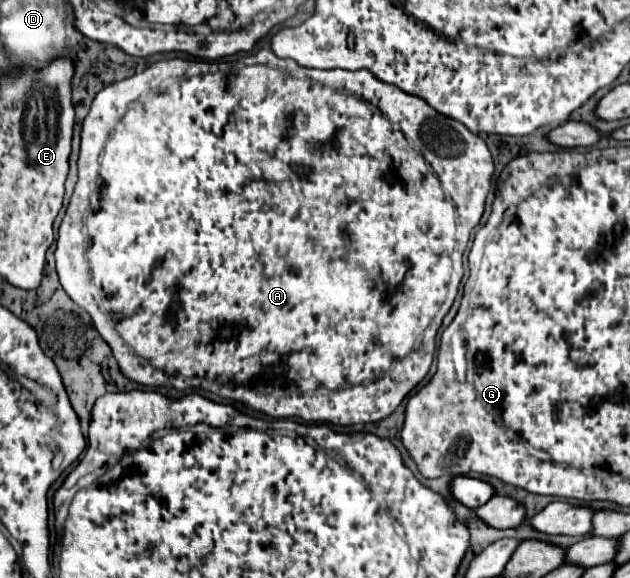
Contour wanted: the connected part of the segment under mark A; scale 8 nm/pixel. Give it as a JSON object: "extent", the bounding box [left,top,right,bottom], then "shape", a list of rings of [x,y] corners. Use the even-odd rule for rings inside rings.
{"extent":[55,49,495,427],"shape":[[[261,49],[255,55],[251,55],[249,61],[245,63],[245,67],[231,69],[226,62],[219,62],[217,67],[212,66],[212,63],[205,63],[203,60],[173,58],[171,61],[159,61],[159,63],[151,65],[149,69],[145,69],[143,73],[133,75],[129,79],[123,79],[119,83],[107,85],[105,89],[101,89],[97,93],[97,97],[93,99],[91,111],[87,113],[87,117],[83,121],[83,129],[81,129],[79,181],[77,181],[75,191],[71,195],[71,201],[69,201],[69,207],[67,207],[65,217],[61,221],[61,227],[59,227],[59,233],[57,233],[57,243],[55,243],[55,261],[57,261],[57,273],[59,273],[61,287],[79,307],[83,307],[91,315],[97,333],[111,347],[113,357],[119,363],[121,373],[127,379],[131,379],[139,385],[159,387],[159,385],[169,385],[171,383],[179,391],[197,387],[197,389],[209,391],[209,393],[213,393],[217,397],[223,397],[223,399],[241,401],[245,407],[249,407],[253,411],[261,411],[261,413],[265,413],[269,417],[275,417],[275,419],[299,417],[307,423],[331,423],[331,425],[341,425],[341,427],[355,425],[355,423],[381,421],[381,419],[389,417],[399,407],[399,403],[405,399],[405,395],[411,389],[415,389],[425,379],[425,375],[429,373],[429,367],[433,363],[433,353],[435,353],[437,329],[442,326],[443,318],[448,313],[458,293],[464,274],[462,259],[470,240],[471,229],[479,223],[479,219],[483,215],[483,209],[485,209],[483,207],[485,197],[491,189],[491,181],[493,181],[493,173],[495,173],[491,153],[489,153],[485,141],[481,137],[473,135],[469,129],[465,129],[463,123],[453,121],[453,119],[441,115],[439,111],[433,111],[433,107],[429,107],[421,97],[409,95],[409,93],[405,93],[405,91],[401,91],[401,89],[397,89],[389,83],[383,83],[365,69],[355,71],[355,73],[353,71],[341,71],[341,69],[333,69],[333,71],[303,69],[291,59],[279,59],[271,49]],[[83,217],[85,217],[85,223],[87,223],[87,235],[85,237],[83,237]]]}

